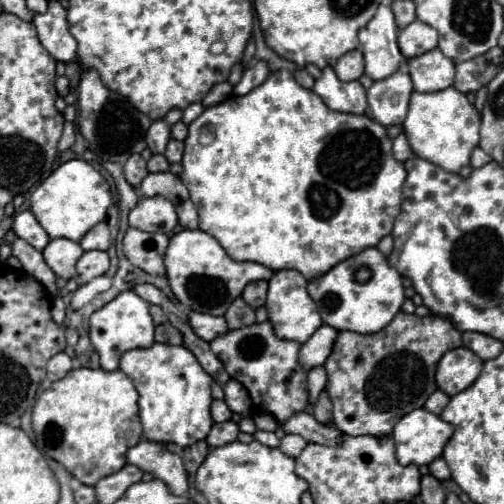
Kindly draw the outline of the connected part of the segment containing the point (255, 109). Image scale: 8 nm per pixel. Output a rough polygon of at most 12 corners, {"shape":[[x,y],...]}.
{"shape":[[279,69],[207,107],[181,181],[235,261],[375,247],[405,167]]}

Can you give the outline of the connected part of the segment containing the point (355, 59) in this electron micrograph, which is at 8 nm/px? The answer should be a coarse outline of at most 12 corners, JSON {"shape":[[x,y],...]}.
{"shape":[[361,49],[349,51],[333,65],[341,81],[363,75]]}

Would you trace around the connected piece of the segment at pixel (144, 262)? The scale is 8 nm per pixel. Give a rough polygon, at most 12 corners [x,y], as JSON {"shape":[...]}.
{"shape":[[129,227],[123,253],[149,275],[165,275],[169,237]]}

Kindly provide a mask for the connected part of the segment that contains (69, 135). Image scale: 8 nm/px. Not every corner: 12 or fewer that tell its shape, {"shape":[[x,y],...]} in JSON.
{"shape":[[65,123],[59,151],[67,151],[75,141],[73,123]]}

